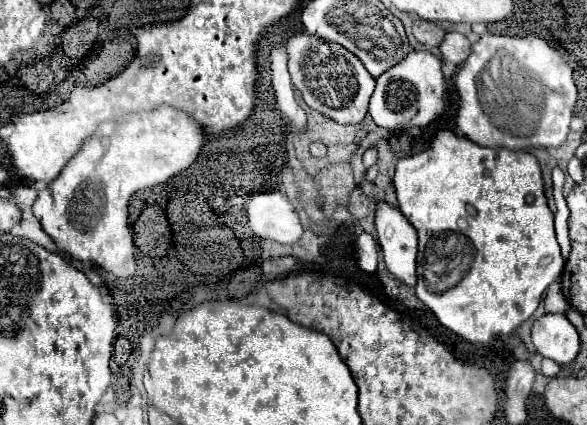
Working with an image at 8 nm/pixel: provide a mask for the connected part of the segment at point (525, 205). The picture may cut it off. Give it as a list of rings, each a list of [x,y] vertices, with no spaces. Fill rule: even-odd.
[[[442,129],[434,135],[434,141],[426,151],[402,157],[398,161],[398,173],[394,173],[392,181],[394,181],[400,211],[418,231],[418,285],[416,285],[418,299],[436,315],[440,325],[444,325],[446,329],[454,331],[456,335],[460,335],[470,343],[488,343],[492,339],[508,337],[522,321],[526,321],[536,311],[542,293],[560,277],[564,267],[564,259],[560,255],[560,247],[554,235],[554,215],[544,195],[544,181],[542,181],[538,159],[528,151],[512,151],[504,147],[482,147],[470,141],[468,137],[458,137],[450,129]]]

